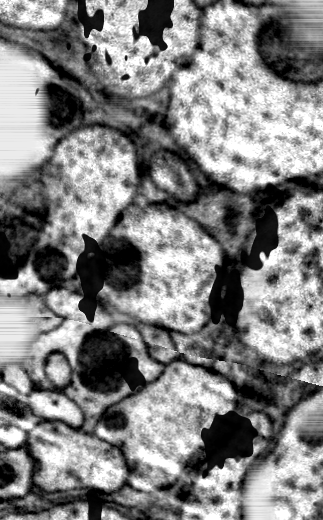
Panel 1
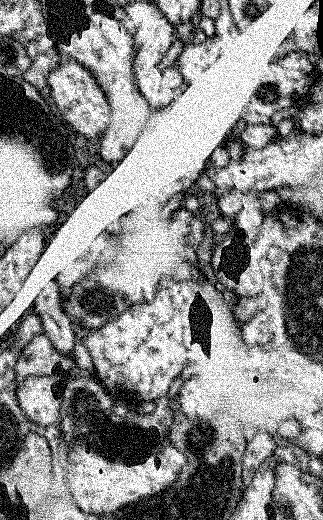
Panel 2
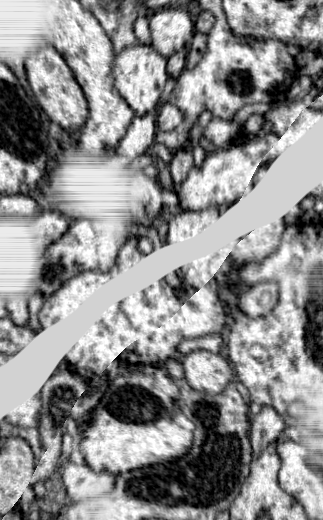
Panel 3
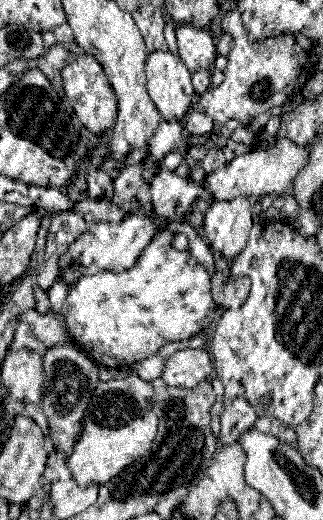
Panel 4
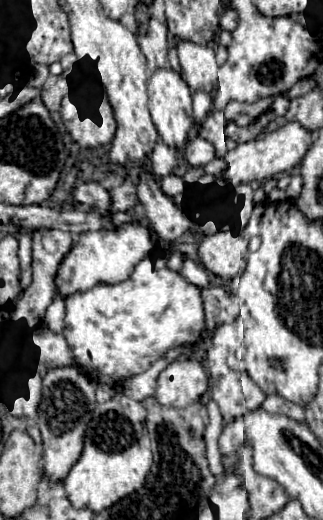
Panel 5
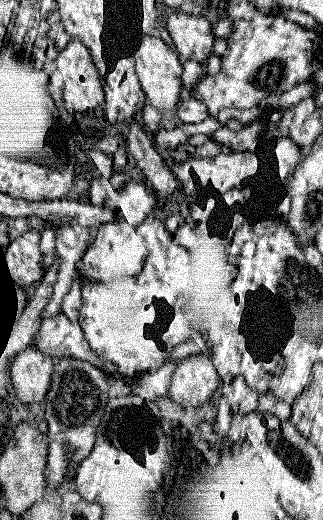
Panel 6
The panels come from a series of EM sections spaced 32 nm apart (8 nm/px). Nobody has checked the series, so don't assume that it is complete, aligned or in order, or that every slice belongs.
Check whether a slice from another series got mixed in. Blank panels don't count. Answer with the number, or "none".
1

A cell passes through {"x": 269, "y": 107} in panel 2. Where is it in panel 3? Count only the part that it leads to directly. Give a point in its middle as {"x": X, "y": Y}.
{"x": 235, "y": 71}

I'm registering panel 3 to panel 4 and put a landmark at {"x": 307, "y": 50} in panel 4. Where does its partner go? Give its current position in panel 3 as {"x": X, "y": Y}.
{"x": 293, "y": 54}

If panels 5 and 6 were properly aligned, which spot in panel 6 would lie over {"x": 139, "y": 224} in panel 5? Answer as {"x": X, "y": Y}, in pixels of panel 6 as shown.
{"x": 136, "y": 183}

